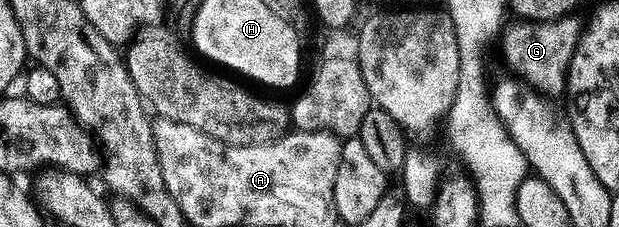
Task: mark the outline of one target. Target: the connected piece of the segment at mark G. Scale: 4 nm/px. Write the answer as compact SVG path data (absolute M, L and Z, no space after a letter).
M557 17L539 21L524 21L528 23L512 23L503 28L504 59L517 71L525 84L531 85L537 92L545 96L563 96L566 91L568 62L572 59L572 50L580 40L582 30L574 17Z

